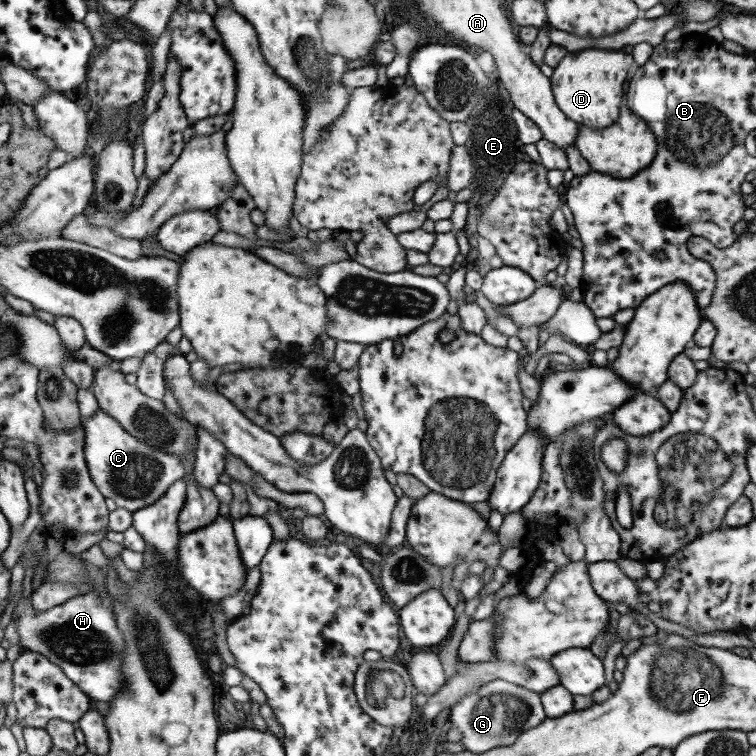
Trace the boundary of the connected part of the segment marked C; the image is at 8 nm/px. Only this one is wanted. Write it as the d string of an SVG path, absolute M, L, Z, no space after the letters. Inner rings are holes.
M97 407L95 413L91 413L91 415L87 415L85 419L81 420L80 426L83 428L83 432L85 432L82 450L83 461L91 478L91 483L97 488L103 500L109 498L109 500L115 503L117 508L123 508L129 512L145 508L149 504L156 502L165 493L165 490L173 485L173 482L182 479L184 473L177 455L161 452L155 449L155 447L137 440L125 432L125 429L121 428L117 420L107 415L99 407Z

